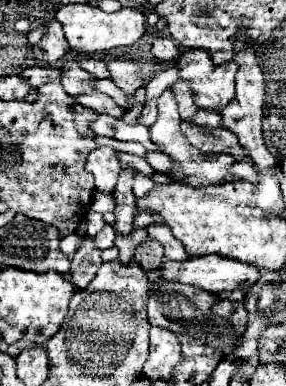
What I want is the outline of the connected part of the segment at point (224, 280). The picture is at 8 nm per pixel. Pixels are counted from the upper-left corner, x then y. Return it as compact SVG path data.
M196 256L192 268L180 272L178 282L206 292L226 292L236 290L240 282L254 284L258 278L260 272L244 262L228 260L224 256Z

